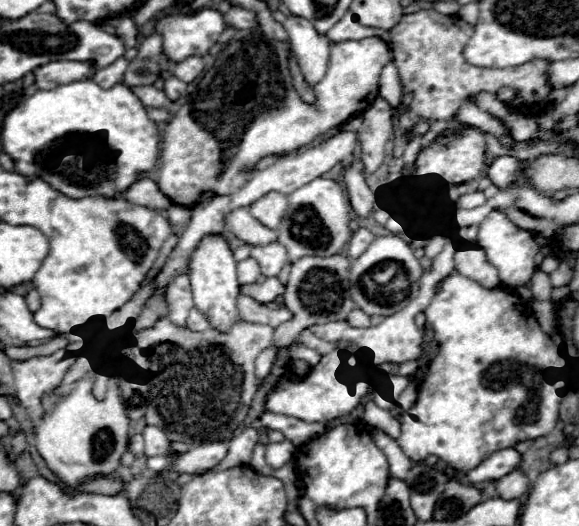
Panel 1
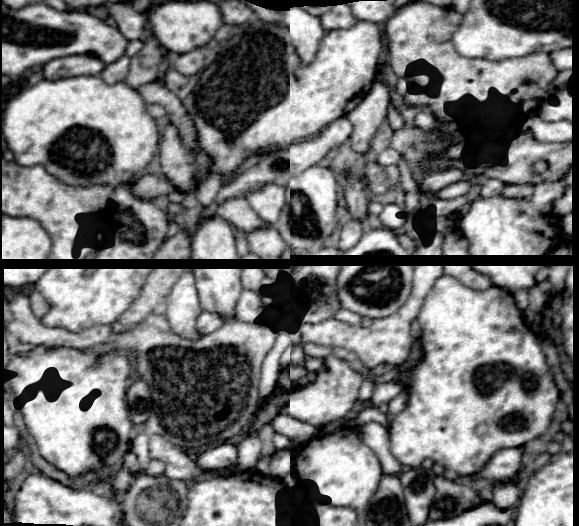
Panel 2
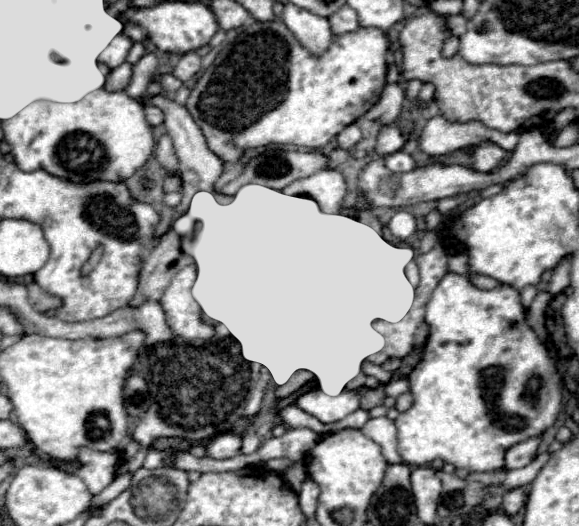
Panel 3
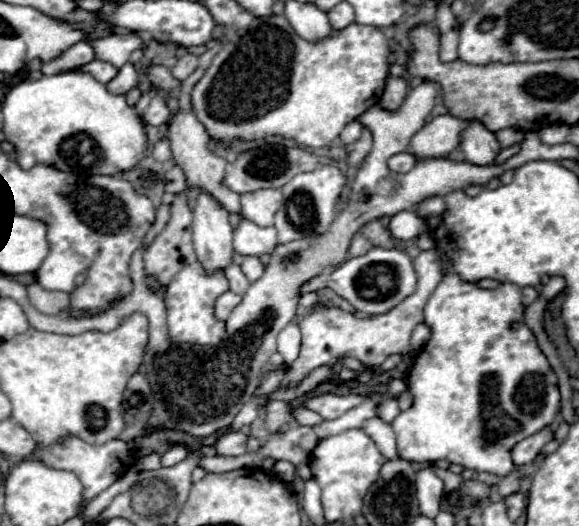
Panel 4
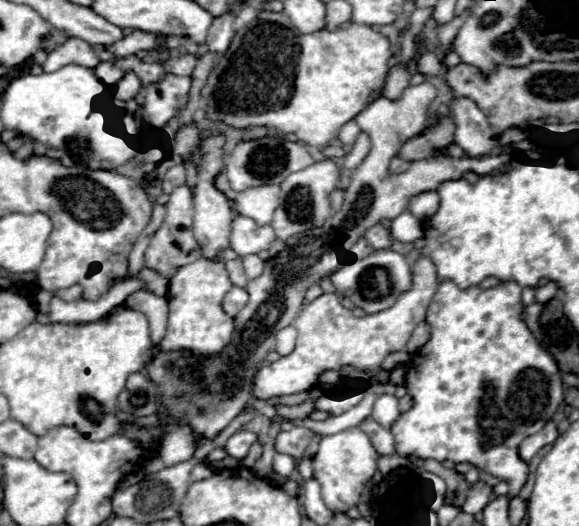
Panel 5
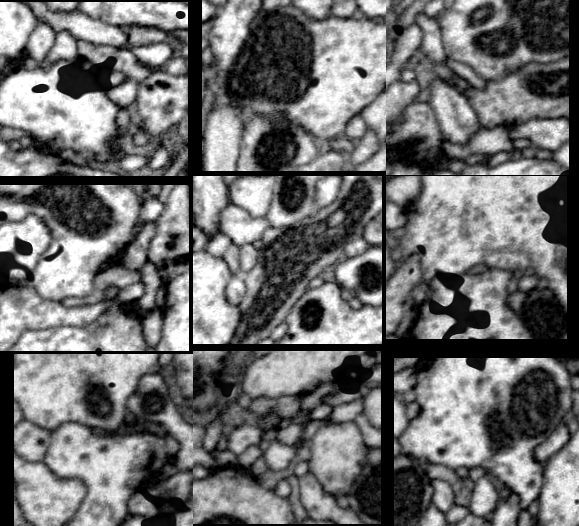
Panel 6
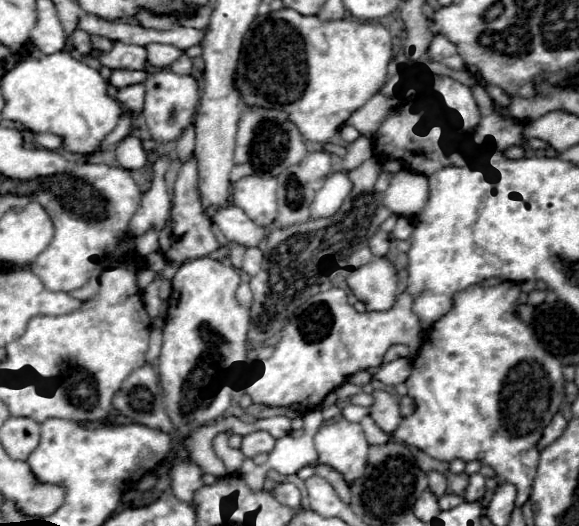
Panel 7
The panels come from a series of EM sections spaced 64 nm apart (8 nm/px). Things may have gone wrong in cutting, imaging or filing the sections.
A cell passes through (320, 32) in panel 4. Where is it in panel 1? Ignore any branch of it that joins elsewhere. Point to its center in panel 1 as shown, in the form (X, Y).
(312, 49)

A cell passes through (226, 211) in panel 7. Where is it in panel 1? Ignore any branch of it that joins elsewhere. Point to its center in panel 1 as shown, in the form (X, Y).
(272, 258)

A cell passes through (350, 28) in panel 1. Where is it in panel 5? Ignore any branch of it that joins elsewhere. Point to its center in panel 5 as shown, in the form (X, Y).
(338, 12)

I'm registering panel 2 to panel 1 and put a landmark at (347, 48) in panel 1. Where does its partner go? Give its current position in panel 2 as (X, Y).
(339, 40)

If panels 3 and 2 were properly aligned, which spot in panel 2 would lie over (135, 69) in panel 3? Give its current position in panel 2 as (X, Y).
(136, 64)

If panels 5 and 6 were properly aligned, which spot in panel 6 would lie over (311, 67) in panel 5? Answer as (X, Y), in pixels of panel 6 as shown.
(319, 62)

